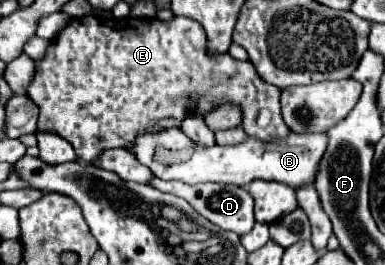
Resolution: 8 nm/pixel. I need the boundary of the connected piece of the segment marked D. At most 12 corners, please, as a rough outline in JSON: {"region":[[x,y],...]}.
{"region":[[151,178],[223,230],[247,234],[253,196],[241,186]]}

